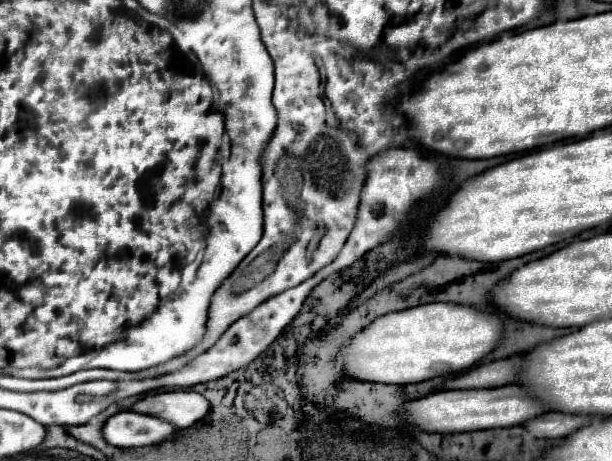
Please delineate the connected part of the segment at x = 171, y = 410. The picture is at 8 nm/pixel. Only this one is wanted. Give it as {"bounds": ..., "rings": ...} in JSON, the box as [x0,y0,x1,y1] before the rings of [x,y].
{"bounds":[131,392,209,428],"rings":[[[161,392],[137,400],[131,410],[137,414],[149,414],[167,420],[175,428],[189,428],[207,414],[209,402],[197,392]]]}

